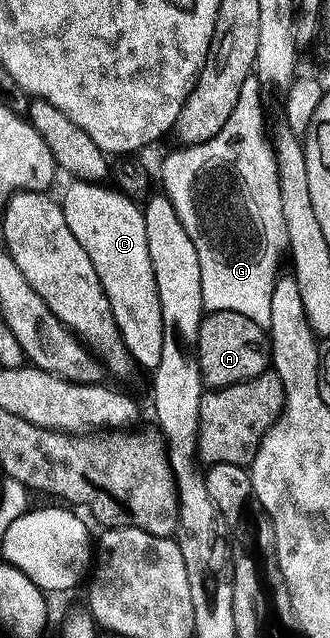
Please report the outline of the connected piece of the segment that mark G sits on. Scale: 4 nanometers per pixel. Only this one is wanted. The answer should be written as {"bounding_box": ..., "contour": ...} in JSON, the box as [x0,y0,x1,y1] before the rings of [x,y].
{"bounding_box":[161,76,289,327],"contour":[[[251,76],[247,79],[247,83],[243,83],[243,95],[239,99],[239,107],[235,107],[235,115],[231,115],[231,123],[227,123],[227,127],[223,127],[223,131],[215,139],[211,139],[202,145],[190,145],[188,147],[178,148],[178,153],[173,153],[165,161],[165,170],[162,171],[161,177],[165,180],[165,189],[163,189],[164,196],[171,199],[171,203],[175,207],[175,211],[179,211],[179,219],[183,223],[183,227],[187,227],[187,235],[191,235],[191,243],[195,243],[195,251],[199,251],[199,267],[203,275],[203,299],[205,300],[205,307],[209,313],[222,313],[223,311],[235,311],[239,315],[247,315],[247,319],[251,319],[255,323],[268,327],[271,323],[271,299],[273,298],[273,289],[276,287],[279,280],[279,272],[277,273],[277,264],[281,261],[281,253],[283,257],[283,250],[288,246],[289,236],[287,235],[287,223],[283,219],[283,195],[281,194],[281,184],[279,183],[279,175],[277,174],[277,156],[275,154],[274,146],[265,138],[265,101],[261,98],[263,86],[256,76]]]}

